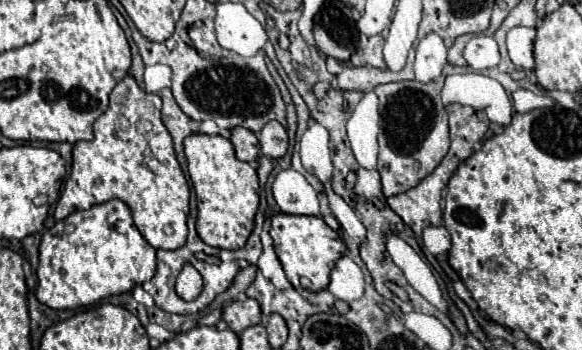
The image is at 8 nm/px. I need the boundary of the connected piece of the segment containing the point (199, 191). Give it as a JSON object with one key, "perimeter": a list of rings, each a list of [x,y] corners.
{"perimeter":[[[191,134],[183,144],[189,164],[189,178],[199,206],[197,234],[205,244],[215,248],[243,248],[253,230],[253,218],[259,208],[259,178],[255,168],[235,158],[235,148],[229,138]]]}

